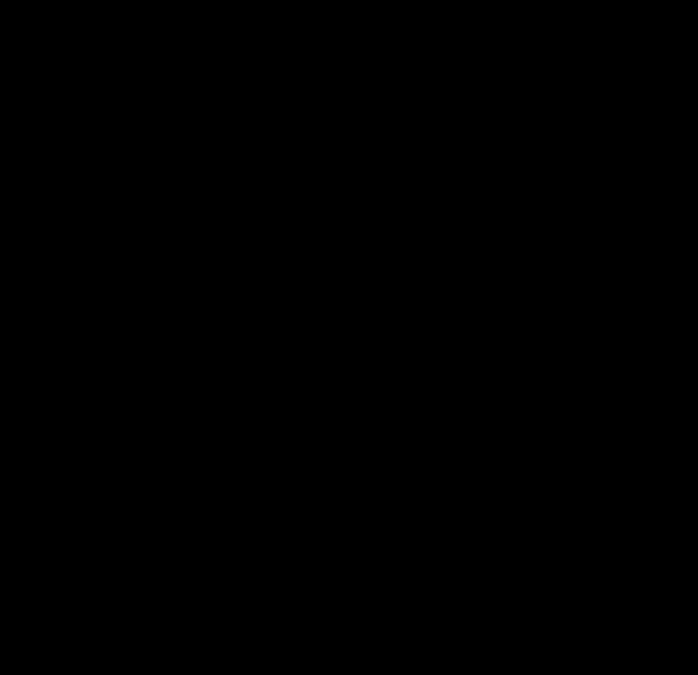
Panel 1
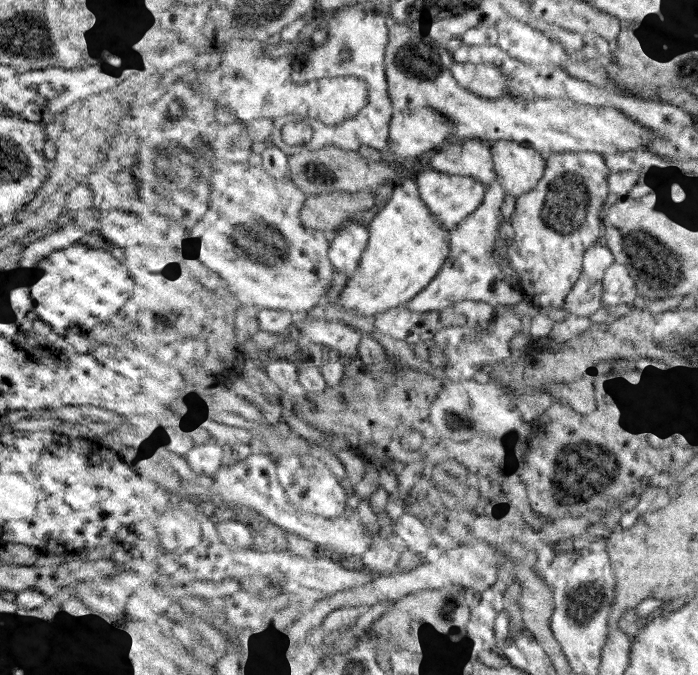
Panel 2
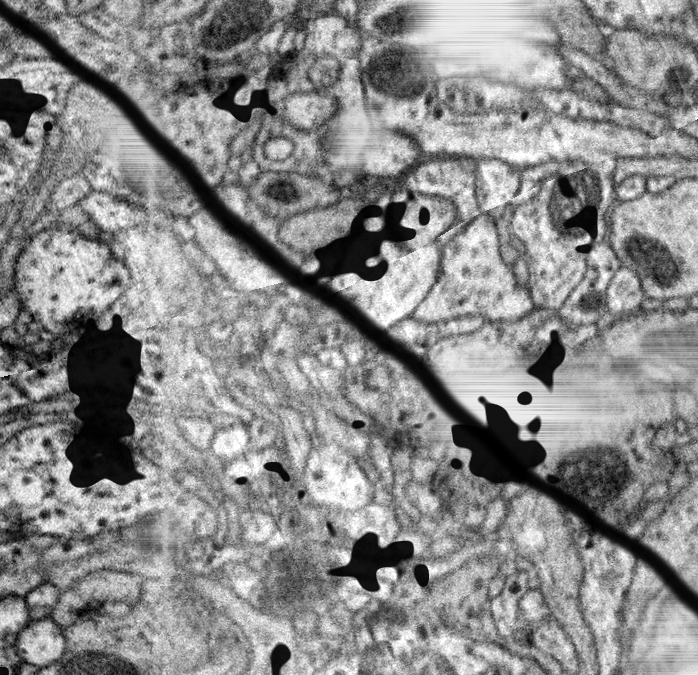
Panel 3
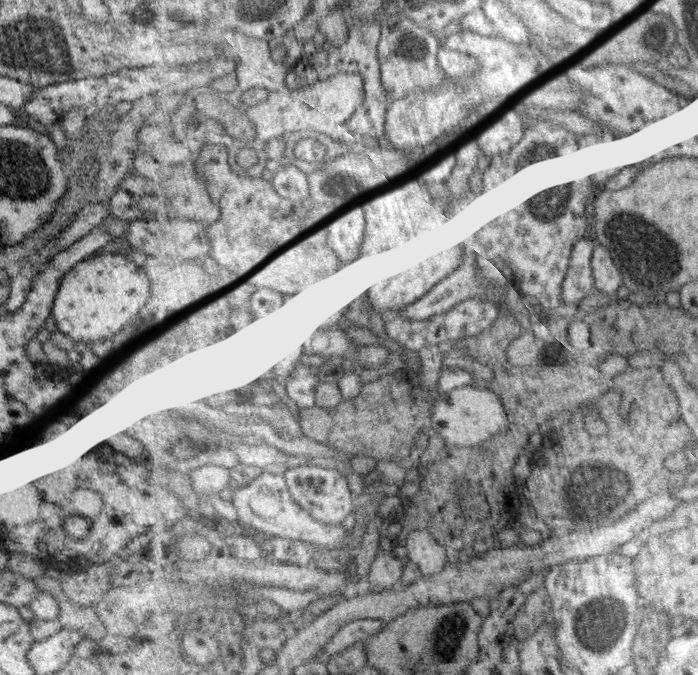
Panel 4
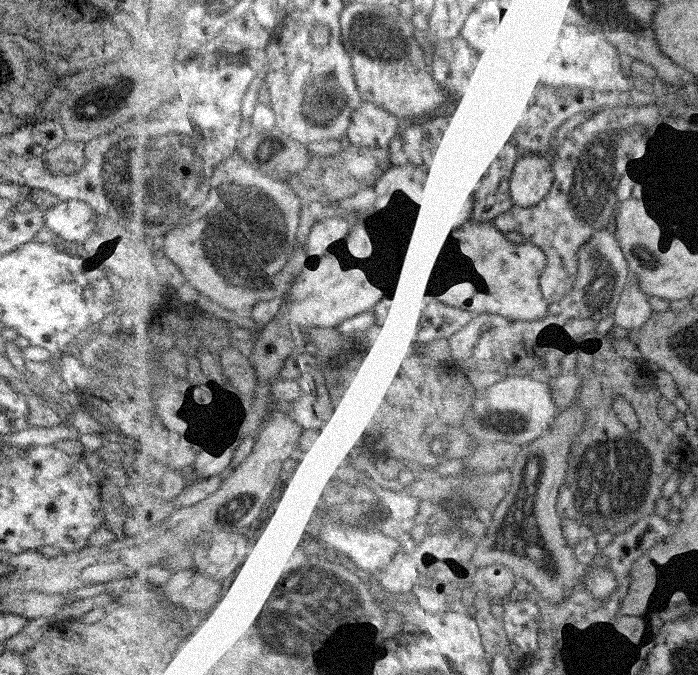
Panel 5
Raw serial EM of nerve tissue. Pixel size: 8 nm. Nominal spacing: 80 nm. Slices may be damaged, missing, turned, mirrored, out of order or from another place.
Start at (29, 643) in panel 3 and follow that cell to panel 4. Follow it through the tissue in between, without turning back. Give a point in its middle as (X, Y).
(45, 656)

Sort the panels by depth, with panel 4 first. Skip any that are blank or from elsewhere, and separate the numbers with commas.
4, 2, 3, 5

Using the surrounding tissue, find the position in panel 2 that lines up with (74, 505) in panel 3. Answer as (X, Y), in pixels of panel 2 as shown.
(57, 515)

